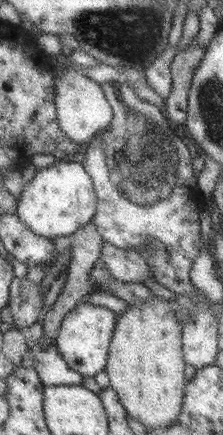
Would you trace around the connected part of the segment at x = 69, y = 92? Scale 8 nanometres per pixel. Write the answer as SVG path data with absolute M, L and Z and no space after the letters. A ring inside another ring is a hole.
M66 69L55 78L54 104L58 128L68 139L83 145L91 139L96 132L103 130L112 122L111 104L104 96L102 86L89 80L74 70Z

